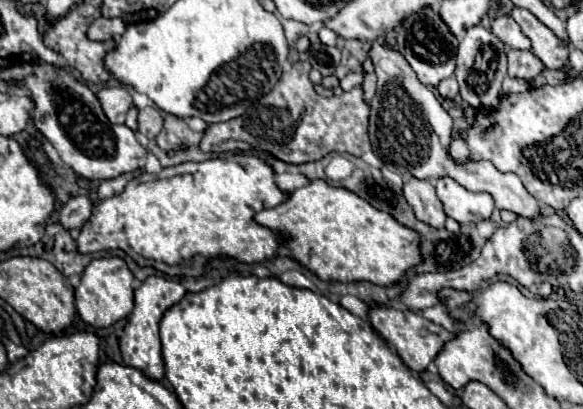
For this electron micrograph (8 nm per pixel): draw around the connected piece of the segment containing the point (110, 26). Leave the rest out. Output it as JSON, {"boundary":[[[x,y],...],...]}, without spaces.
{"boundary":[[[97,18],[89,28],[87,28],[87,36],[89,40],[97,40],[97,42],[107,42],[107,40],[115,40],[125,32],[125,22],[121,18]]]}

